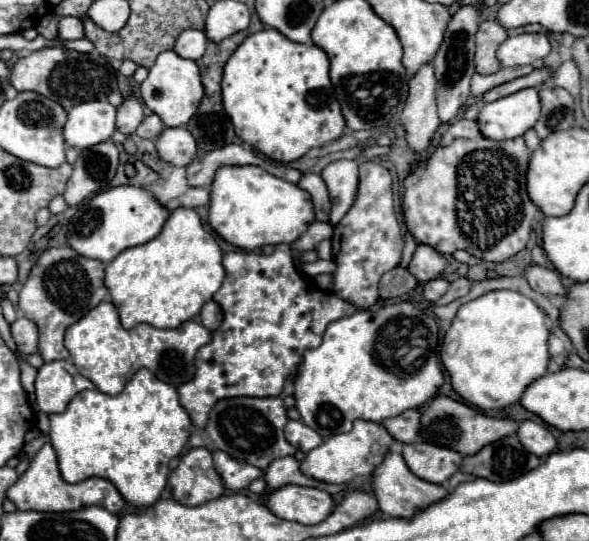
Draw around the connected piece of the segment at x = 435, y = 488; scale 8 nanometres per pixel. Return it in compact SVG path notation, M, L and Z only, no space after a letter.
M389 451L383 459L383 463L379 467L375 467L373 471L373 479L371 479L371 491L379 503L379 509L389 515L411 515L411 511L415 511L415 507L427 507L427 503L435 503L435 499L443 499L443 495L447 495L447 491L441 485L435 483L427 483L419 477L415 477L409 467L405 465L401 453Z

